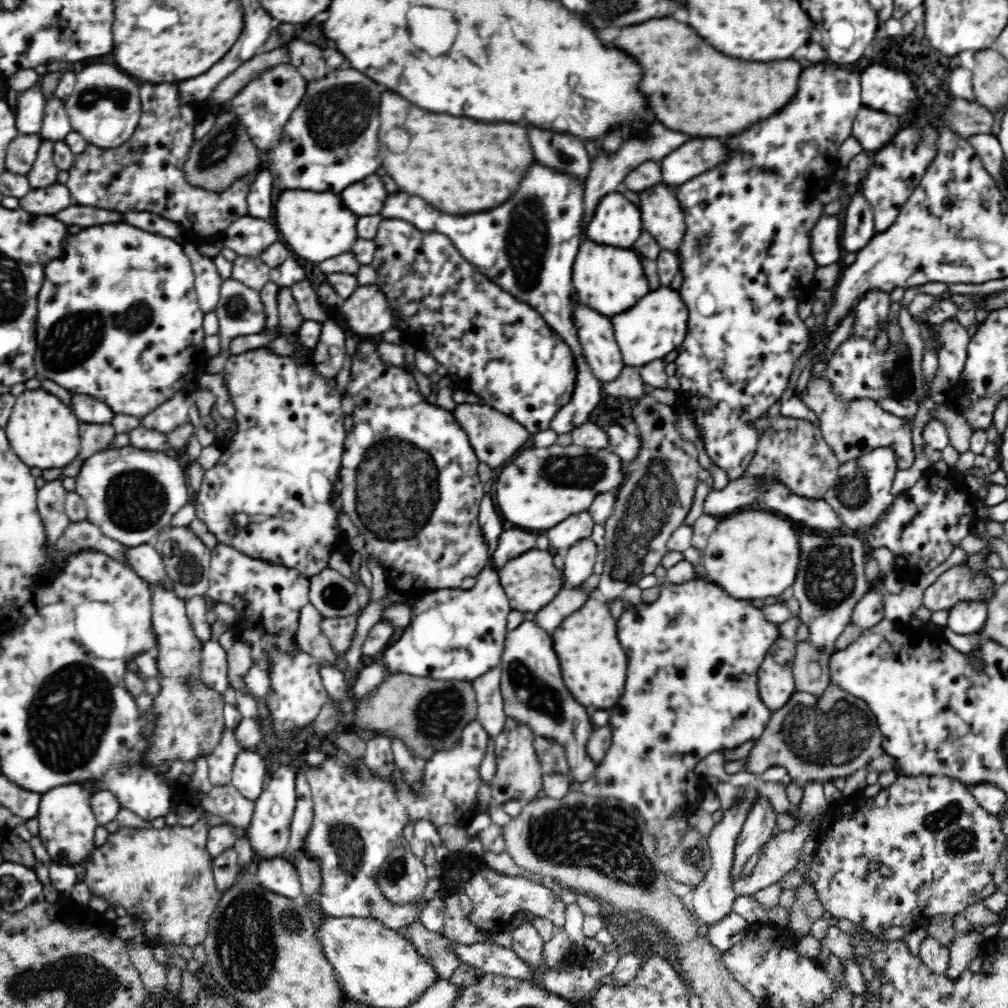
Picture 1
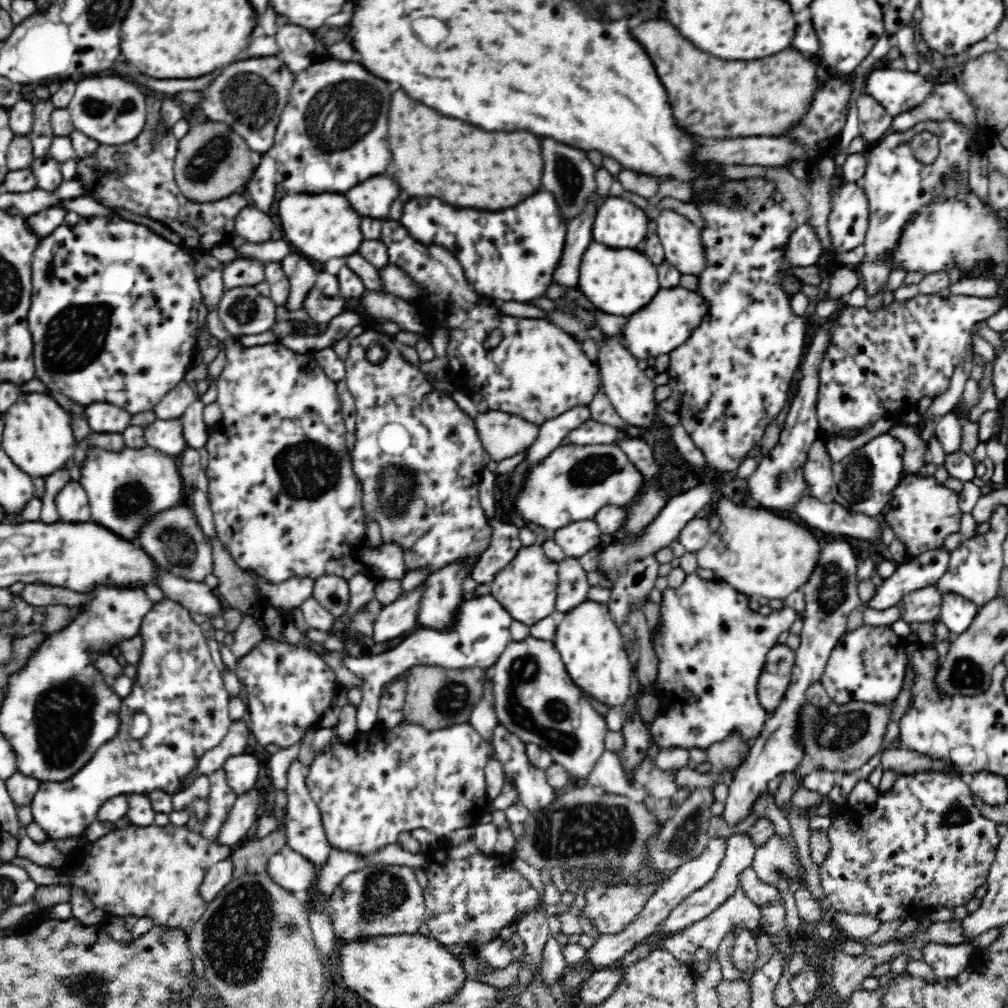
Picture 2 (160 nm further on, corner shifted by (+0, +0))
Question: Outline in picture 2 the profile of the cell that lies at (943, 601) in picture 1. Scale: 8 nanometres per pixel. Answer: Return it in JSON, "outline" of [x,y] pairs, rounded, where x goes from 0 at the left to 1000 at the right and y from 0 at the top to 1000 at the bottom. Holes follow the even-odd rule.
{"outline":[[[929,580],[906,585],[887,599],[890,613],[895,614],[905,623],[908,619],[929,615],[929,611],[933,609],[935,589],[936,587],[931,585]]]}

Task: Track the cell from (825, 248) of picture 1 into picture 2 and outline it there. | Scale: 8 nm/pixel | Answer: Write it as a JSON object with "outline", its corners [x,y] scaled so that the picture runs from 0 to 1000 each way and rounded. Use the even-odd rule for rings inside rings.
{"outline":[[[800,222],[788,227],[780,238],[780,246],[776,249],[786,266],[811,263],[813,252],[815,252],[808,225]]]}

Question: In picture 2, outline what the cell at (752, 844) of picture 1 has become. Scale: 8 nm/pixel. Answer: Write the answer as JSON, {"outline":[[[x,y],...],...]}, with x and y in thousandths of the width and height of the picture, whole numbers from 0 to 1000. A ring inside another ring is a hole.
{"outline":[[[740,826],[726,828],[721,833],[721,842],[718,851],[714,856],[714,861],[712,861],[711,866],[708,868],[708,871],[706,871],[706,874],[702,875],[702,877],[700,877],[696,882],[690,883],[684,889],[681,889],[681,891],[679,891],[671,901],[668,901],[665,904],[665,907],[663,907],[663,909],[653,917],[651,923],[649,923],[645,929],[637,931],[636,935],[629,937],[629,938],[627,938],[627,940],[625,940],[625,942],[614,951],[611,957],[615,959],[615,961],[623,962],[623,960],[628,958],[628,956],[636,954],[637,951],[641,950],[641,948],[647,946],[649,942],[655,942],[652,938],[661,930],[687,919],[689,915],[696,913],[696,911],[702,909],[705,905],[708,905],[708,903],[710,903],[715,897],[718,897],[718,893],[724,890],[730,881],[733,881],[732,869],[738,861],[745,859],[749,845],[750,840],[748,840],[746,832],[744,832]]]}

